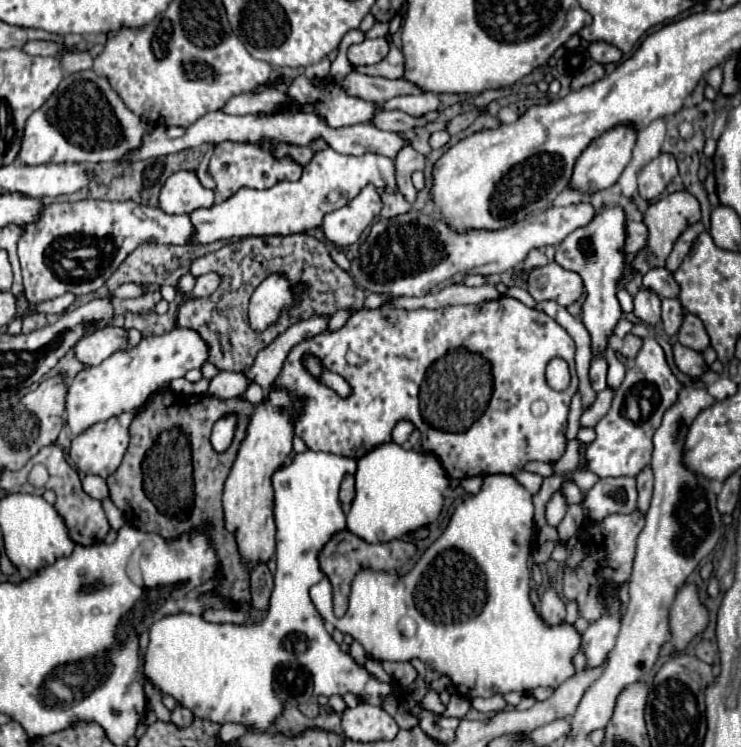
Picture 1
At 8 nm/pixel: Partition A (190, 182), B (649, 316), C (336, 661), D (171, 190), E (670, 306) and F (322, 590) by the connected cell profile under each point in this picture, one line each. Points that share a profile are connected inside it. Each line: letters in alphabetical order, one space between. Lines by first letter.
A D
B
C
E
F

